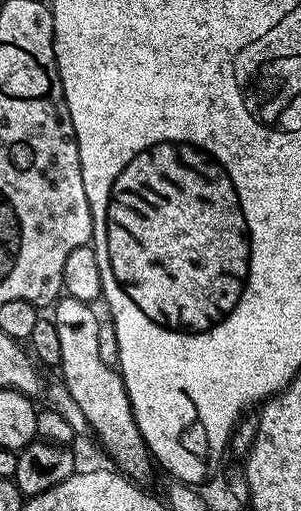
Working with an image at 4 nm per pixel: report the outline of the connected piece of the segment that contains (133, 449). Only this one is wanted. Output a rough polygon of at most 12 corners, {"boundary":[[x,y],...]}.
{"boundary":[[54,301],[61,381],[124,476],[153,457],[122,376],[101,362],[100,317]]}

